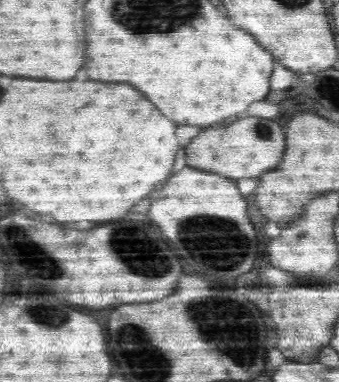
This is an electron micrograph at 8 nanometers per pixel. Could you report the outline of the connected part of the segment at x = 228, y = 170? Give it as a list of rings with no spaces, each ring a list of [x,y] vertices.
[[[246,118],[226,128],[216,126],[216,130],[208,128],[200,132],[200,136],[186,146],[186,160],[192,168],[218,172],[226,178],[256,178],[278,168],[278,164],[284,160],[286,146],[286,132],[278,122],[266,118]]]

